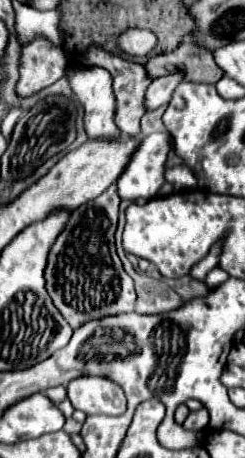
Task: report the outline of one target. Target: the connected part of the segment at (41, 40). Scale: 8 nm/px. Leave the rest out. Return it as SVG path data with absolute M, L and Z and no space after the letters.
M35 37L21 55L21 79L17 83L19 95L33 95L35 91L53 85L65 75L67 59L59 47L45 37Z

